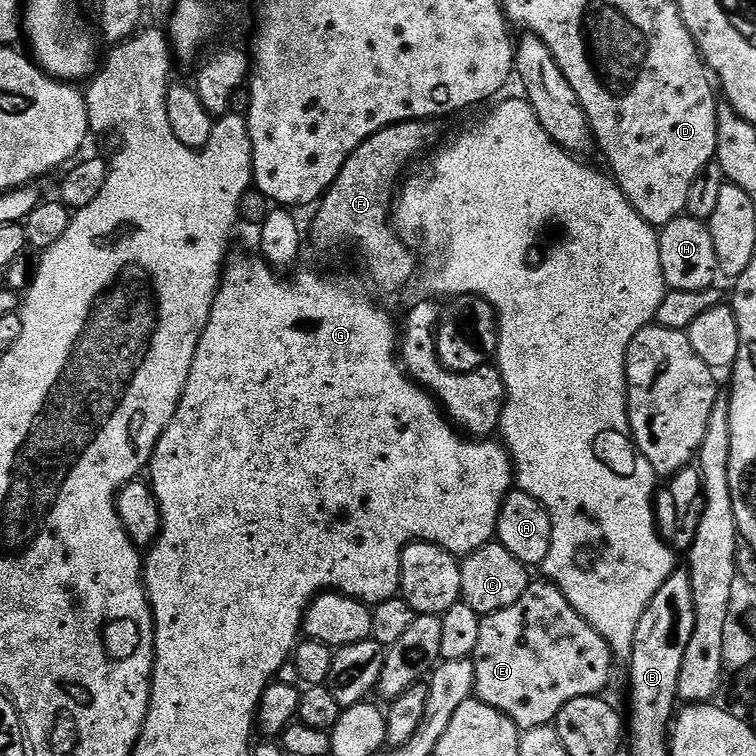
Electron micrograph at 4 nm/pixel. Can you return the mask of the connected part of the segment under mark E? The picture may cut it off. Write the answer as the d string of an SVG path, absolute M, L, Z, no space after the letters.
M547 578L539 579L529 583L526 594L522 594L514 606L506 606L506 610L491 612L481 619L474 657L475 699L506 714L521 730L551 725L562 706L566 706L566 702L574 702L574 698L600 696L612 676L614 661L608 640L602 638L602 634L598 634L598 630L594 630L594 626L590 626L574 606L570 606L570 602L566 602L556 584Z

